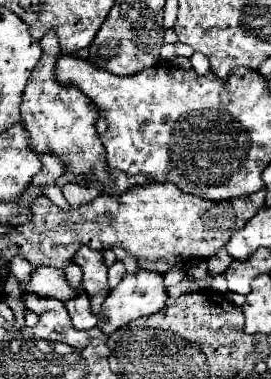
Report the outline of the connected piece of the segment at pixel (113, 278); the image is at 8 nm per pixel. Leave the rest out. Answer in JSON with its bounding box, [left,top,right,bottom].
[109,262,127,288]

